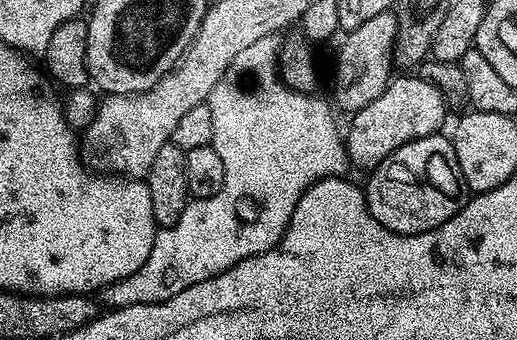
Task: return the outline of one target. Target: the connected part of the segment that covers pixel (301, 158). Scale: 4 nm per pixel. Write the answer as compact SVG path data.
M276 33L267 35L263 39L258 39L251 43L235 59L231 59L231 67L223 71L223 79L215 83L208 99L208 107L211 111L211 123L213 124L213 143L215 151L219 151L219 159L223 159L223 187L215 194L214 197L208 197L202 201L190 200L189 206L179 215L179 219L171 227L161 227L157 230L157 238L151 247L151 255L147 255L147 263L135 271L135 275L124 277L122 281L117 281L114 285L107 285L100 290L99 297L102 302L106 301L106 306L114 309L121 309L125 305L146 305L147 303L159 303L179 295L179 291L187 291L187 287L195 287L195 283L203 283L231 267L235 267L243 259L254 257L260 253L266 253L268 249L276 249L281 243L281 236L289 228L289 220L303 195L303 191L308 185L313 185L316 181L321 181L325 177L345 177L348 169L351 169L349 155L345 151L345 142L343 140L342 130L337 130L337 121L333 118L334 110L330 102L325 101L318 95L301 93L297 89L290 89L284 81L281 80L279 72L279 58L281 56L282 38Z

